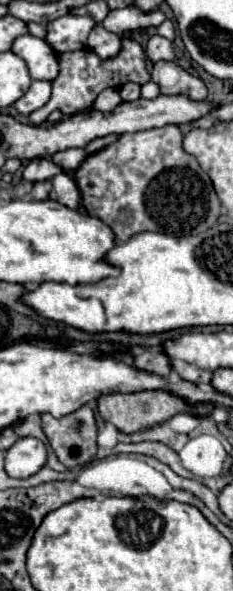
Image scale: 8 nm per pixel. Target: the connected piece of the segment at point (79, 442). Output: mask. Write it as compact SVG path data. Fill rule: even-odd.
M82 405L78 411L66 415L66 417L52 417L52 415L42 415L42 429L56 453L56 457L68 467L78 467L78 465L86 465L92 461L92 457L96 455L96 419L94 419L94 411L88 405Z

